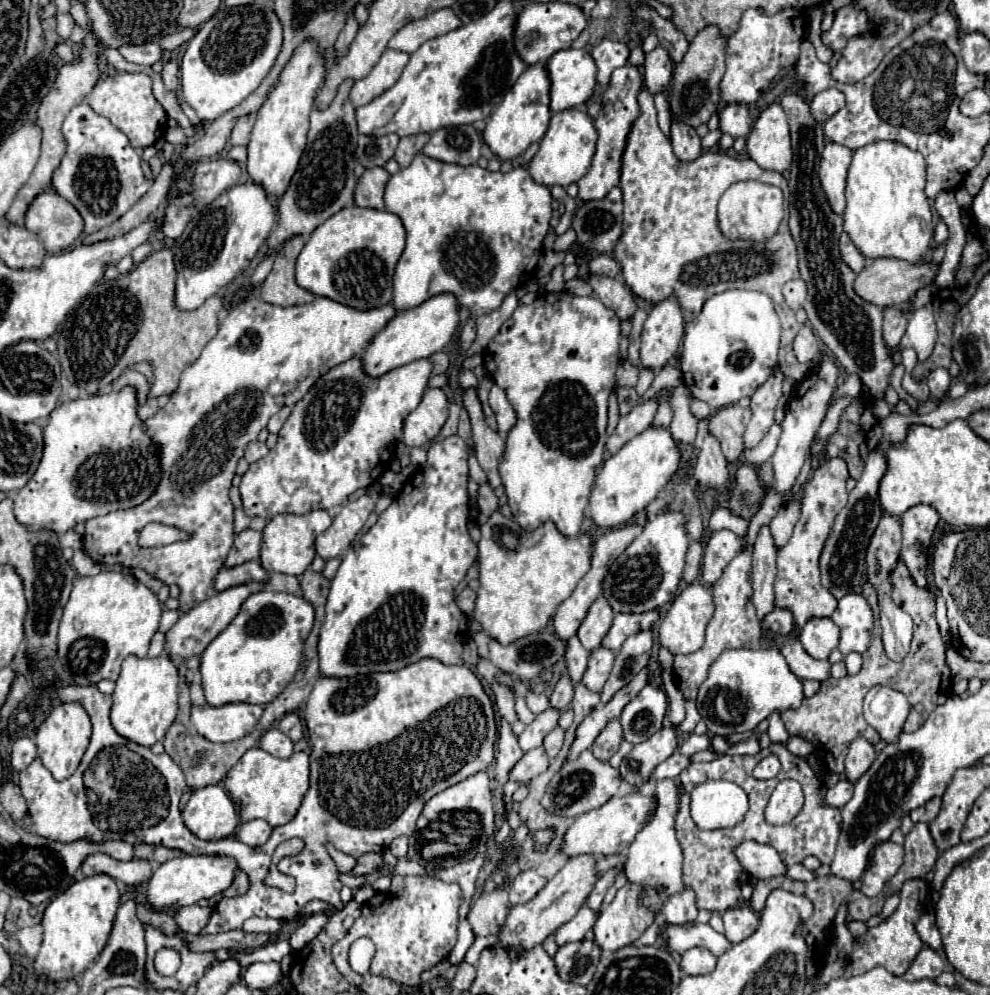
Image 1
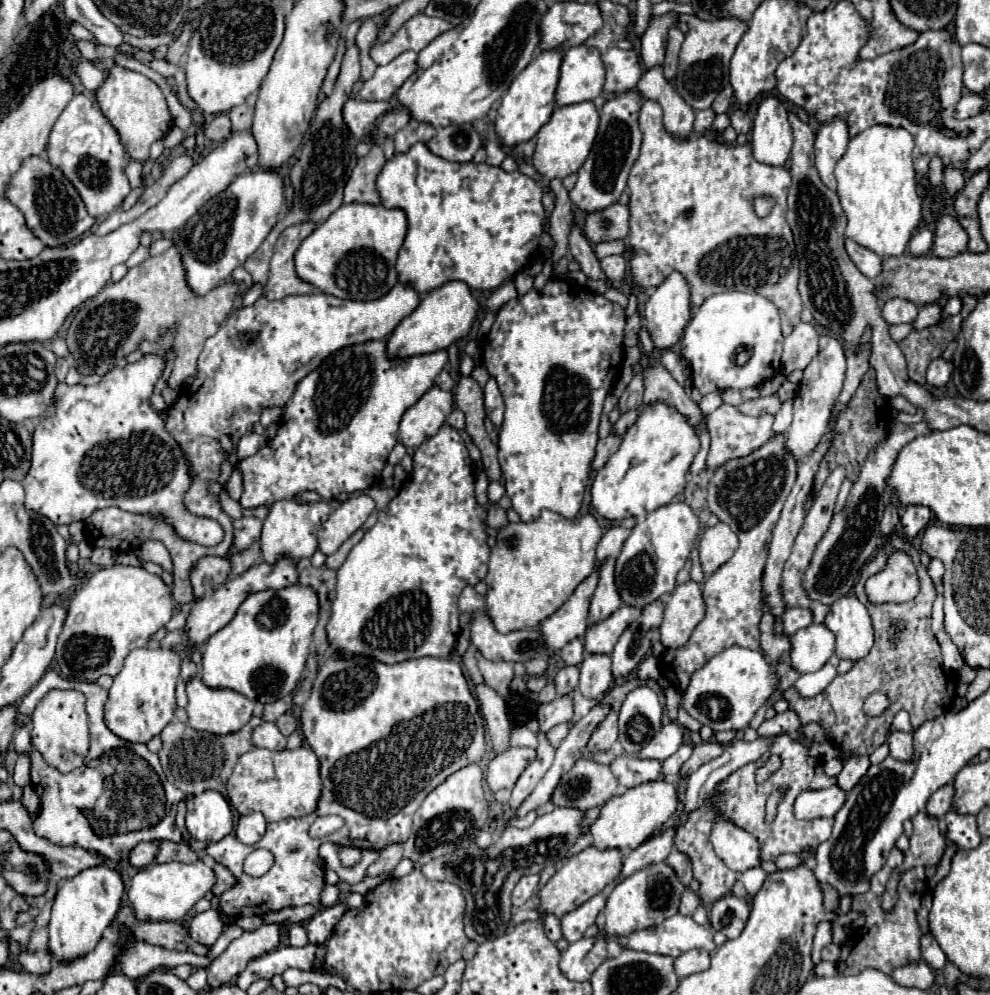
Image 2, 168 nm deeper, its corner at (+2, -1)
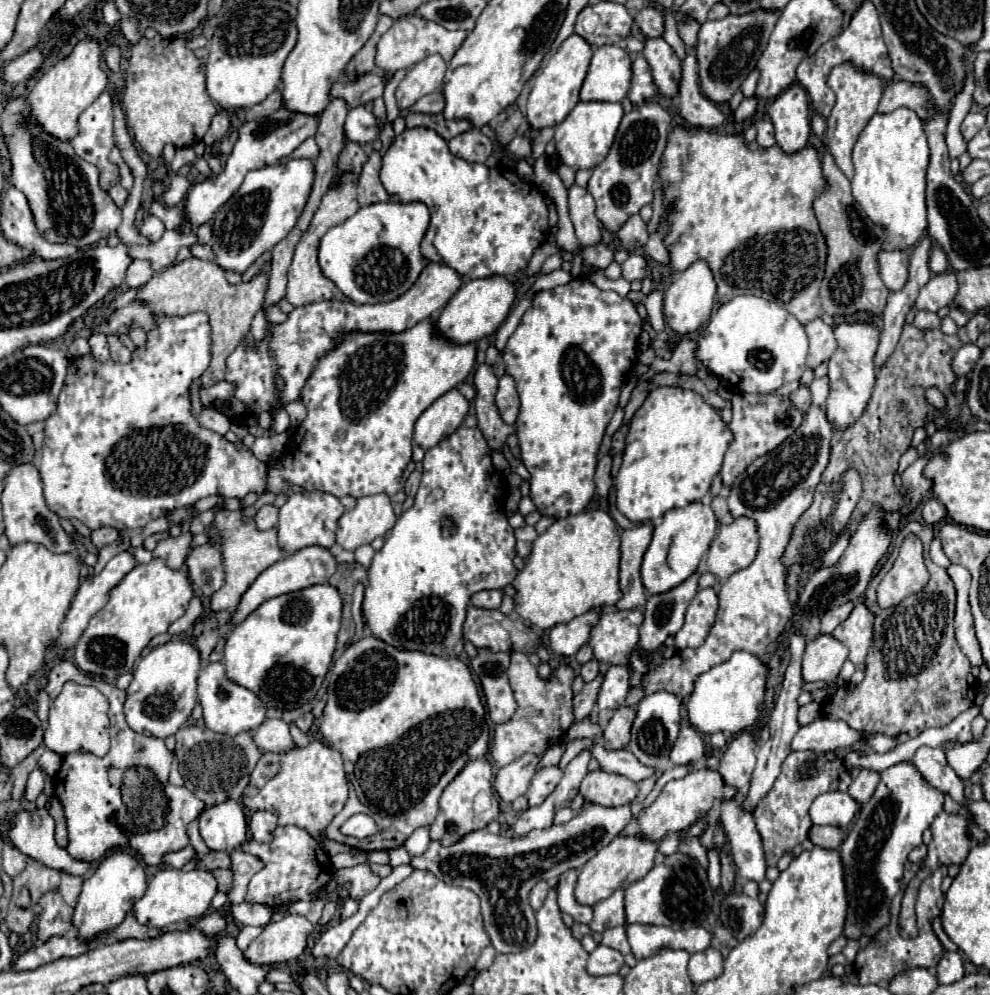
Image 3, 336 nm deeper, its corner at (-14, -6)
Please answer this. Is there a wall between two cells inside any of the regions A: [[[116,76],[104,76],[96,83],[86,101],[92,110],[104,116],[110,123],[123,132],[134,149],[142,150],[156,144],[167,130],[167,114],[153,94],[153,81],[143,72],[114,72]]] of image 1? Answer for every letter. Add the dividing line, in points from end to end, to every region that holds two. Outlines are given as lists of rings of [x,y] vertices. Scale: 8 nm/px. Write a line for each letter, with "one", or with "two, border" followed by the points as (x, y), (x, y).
A: one

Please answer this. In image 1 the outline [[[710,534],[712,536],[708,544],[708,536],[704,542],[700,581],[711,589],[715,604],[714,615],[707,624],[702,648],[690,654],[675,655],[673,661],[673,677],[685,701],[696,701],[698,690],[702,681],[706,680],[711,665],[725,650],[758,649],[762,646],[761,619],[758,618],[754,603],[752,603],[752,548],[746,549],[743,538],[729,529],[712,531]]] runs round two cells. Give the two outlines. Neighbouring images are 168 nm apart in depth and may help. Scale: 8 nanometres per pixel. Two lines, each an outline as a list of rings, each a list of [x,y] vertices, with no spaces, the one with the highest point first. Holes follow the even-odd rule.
[[[729,529],[712,531],[710,534],[712,536],[708,544],[708,536],[704,542],[700,581],[712,589],[712,585],[722,576],[726,566],[740,553],[744,545],[743,538]]]
[[[742,548],[739,554],[726,566],[722,576],[712,585],[712,596],[715,610],[710,622],[707,624],[705,641],[702,648],[690,654],[675,655],[673,661],[673,677],[676,680],[684,700],[696,701],[698,690],[702,681],[706,680],[711,665],[725,650],[732,649],[758,649],[761,647],[761,619],[752,603],[753,586],[751,579],[752,548]]]

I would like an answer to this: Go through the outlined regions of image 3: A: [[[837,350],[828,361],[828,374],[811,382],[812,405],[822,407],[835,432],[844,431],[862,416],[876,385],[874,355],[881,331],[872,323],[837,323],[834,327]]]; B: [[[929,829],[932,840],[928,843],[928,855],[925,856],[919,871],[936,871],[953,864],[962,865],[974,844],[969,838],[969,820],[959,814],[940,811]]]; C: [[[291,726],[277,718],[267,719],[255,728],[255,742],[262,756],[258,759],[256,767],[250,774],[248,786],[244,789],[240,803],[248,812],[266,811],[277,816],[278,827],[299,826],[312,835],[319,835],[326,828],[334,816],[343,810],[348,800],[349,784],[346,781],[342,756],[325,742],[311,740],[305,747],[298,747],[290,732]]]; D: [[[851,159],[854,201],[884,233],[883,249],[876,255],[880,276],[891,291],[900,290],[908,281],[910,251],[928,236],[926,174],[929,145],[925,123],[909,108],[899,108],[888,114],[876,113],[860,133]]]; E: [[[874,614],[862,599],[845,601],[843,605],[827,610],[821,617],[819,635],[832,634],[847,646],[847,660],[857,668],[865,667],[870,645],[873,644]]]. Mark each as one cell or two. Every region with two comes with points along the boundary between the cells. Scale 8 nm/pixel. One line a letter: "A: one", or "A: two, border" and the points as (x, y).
A: two, border (827, 375), (828, 392), (822, 406)
B: one
C: two, border (296, 744), (286, 753), (263, 752)
D: two, border (883, 250), (900, 249), (909, 252)
E: two, border (856, 601), (847, 616), (832, 633)

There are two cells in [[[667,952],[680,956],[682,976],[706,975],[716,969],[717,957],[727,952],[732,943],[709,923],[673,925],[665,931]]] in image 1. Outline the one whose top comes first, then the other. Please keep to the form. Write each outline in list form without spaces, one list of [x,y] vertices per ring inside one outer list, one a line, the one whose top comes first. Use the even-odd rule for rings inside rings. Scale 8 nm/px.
[[[697,921],[691,924],[673,925],[667,928],[665,935],[667,944],[663,949],[679,956],[690,948],[705,948],[714,957],[720,957],[732,946],[726,936],[716,931],[711,924]]]
[[[690,948],[680,956],[682,976],[706,975],[716,969],[717,957],[705,948]]]

